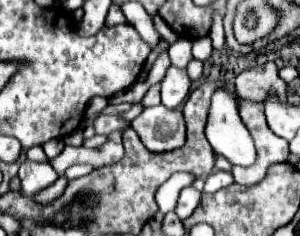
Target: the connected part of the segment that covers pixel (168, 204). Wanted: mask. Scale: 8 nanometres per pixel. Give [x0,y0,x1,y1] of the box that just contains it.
[156,172,194,214]

